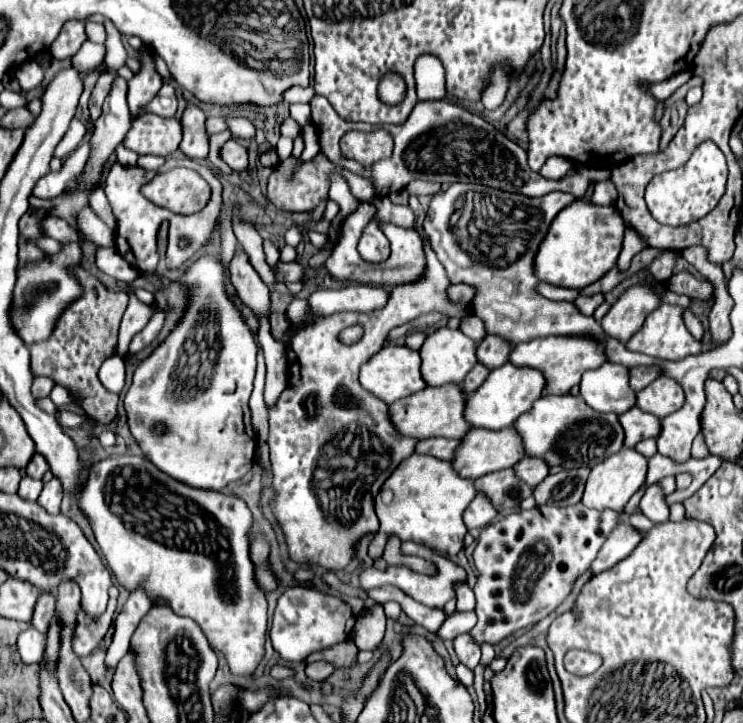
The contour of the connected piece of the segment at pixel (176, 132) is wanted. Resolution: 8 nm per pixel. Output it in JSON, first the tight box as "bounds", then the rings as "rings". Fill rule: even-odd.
{"bounds":[123,113,181,157],"rings":[[[143,113],[133,121],[133,127],[123,139],[123,145],[137,155],[161,155],[167,157],[177,151],[181,143],[181,121],[177,117],[159,117]]]}

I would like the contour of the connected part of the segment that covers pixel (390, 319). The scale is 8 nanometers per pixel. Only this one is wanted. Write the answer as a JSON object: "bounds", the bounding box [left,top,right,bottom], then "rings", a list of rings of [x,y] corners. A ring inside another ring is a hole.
{"bounds":[269,239,469,569],"rings":[[[425,239],[425,255],[427,255],[427,271],[423,279],[411,285],[399,285],[391,291],[385,307],[369,311],[369,313],[339,313],[327,319],[315,319],[315,323],[297,331],[297,335],[289,343],[289,385],[281,393],[275,407],[269,409],[269,449],[271,449],[271,465],[273,465],[273,513],[281,523],[285,533],[289,555],[297,563],[317,563],[325,569],[343,569],[349,565],[353,557],[353,543],[379,527],[379,519],[373,509],[373,501],[383,487],[385,479],[393,473],[393,469],[407,459],[417,445],[417,439],[401,435],[391,419],[389,407],[381,399],[375,399],[373,393],[365,391],[359,383],[359,367],[369,361],[387,341],[391,329],[411,323],[427,313],[441,313],[443,317],[463,317],[469,313],[467,303],[455,303],[447,295],[449,277],[439,263],[437,255],[429,249],[431,245]],[[353,323],[361,323],[365,335],[355,345],[339,343],[337,335],[343,327]]]}

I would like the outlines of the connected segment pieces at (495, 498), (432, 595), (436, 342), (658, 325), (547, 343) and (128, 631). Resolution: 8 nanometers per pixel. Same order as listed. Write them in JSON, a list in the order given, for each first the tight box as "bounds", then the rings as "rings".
[{"bounds":[475,469,533,509],"rings":[[[503,469],[489,473],[475,481],[477,491],[485,493],[493,503],[495,509],[515,509],[519,503],[533,495],[533,487],[523,483],[513,469]]]},{"bounds":[359,541,467,609],"rings":[[[413,541],[401,543],[401,553],[403,553],[403,555],[417,555],[417,557],[423,557],[423,559],[435,563],[437,573],[435,573],[435,575],[421,575],[421,573],[411,571],[411,569],[405,567],[405,565],[389,565],[385,571],[379,571],[377,567],[369,567],[369,569],[361,571],[361,575],[359,575],[361,587],[363,587],[363,589],[373,589],[373,587],[383,587],[385,583],[391,583],[391,585],[399,587],[405,595],[413,597],[417,603],[427,605],[427,607],[435,607],[435,609],[443,609],[447,601],[455,599],[455,583],[467,579],[467,573],[465,573],[463,567],[459,567],[459,565],[455,565],[453,561],[449,561],[449,559],[445,559],[445,557],[433,553],[429,547],[423,547],[423,545],[419,545],[419,543],[413,543]]]},{"bounds":[421,327,477,385],"rings":[[[439,327],[421,347],[421,371],[427,385],[461,383],[477,363],[477,343],[459,329]]]},{"bounds":[627,303,703,361],"rings":[[[663,303],[659,309],[655,309],[643,323],[643,327],[635,333],[635,337],[631,337],[627,341],[627,349],[629,351],[637,351],[637,353],[645,353],[657,359],[669,359],[669,361],[679,361],[685,359],[687,355],[695,355],[699,351],[703,351],[703,345],[699,341],[693,339],[693,335],[687,331],[685,321],[683,321],[683,307],[679,305],[667,305]]]},{"bounds":[509,337,607,395],"rings":[[[543,337],[543,339],[533,339],[527,343],[519,343],[515,345],[509,361],[519,363],[519,367],[527,365],[527,367],[539,367],[539,371],[543,371],[543,375],[547,375],[547,391],[543,391],[543,395],[563,395],[569,393],[569,389],[573,385],[579,385],[581,375],[589,369],[597,369],[607,361],[605,355],[605,345],[595,339],[595,337]]]},{"bounds":[105,589,147,667],"rings":[[[135,589],[129,595],[123,609],[119,611],[119,615],[115,617],[115,633],[113,633],[111,645],[107,649],[107,659],[105,659],[109,667],[115,667],[115,663],[119,663],[119,659],[127,653],[129,641],[131,641],[139,621],[145,615],[147,615],[147,595],[143,589]]]}]

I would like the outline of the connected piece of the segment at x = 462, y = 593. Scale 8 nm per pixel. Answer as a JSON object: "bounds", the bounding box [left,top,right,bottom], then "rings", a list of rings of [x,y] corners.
{"bounds":[455,583,475,611],"rings":[[[467,583],[457,585],[457,607],[455,611],[473,611],[475,609],[475,597]]]}

